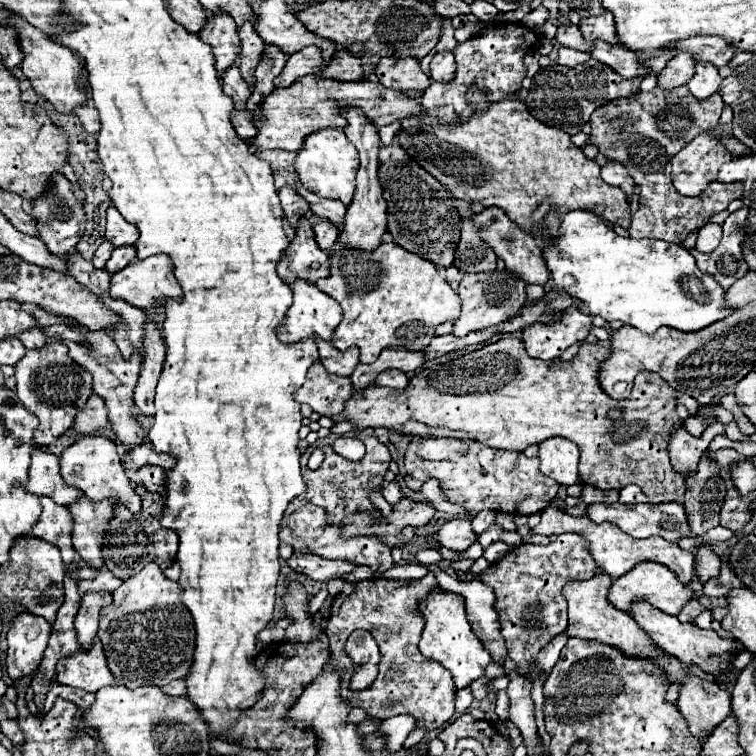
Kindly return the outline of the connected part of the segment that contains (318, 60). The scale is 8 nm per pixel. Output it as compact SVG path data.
M316 45L304 47L302 51L288 57L282 73L276 77L274 83L276 83L276 87L286 87L304 75L318 73L320 67L322 67L322 55L320 55L318 47Z

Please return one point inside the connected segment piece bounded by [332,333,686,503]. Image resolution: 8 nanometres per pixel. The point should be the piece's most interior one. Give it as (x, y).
(501, 396)

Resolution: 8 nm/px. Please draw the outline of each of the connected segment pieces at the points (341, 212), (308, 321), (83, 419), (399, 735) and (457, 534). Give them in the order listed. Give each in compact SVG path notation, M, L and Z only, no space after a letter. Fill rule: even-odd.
M296 183L298 187L298 193L310 203L310 209L322 217L322 219L328 219L332 221L334 225L344 225L344 215L346 215L346 205L342 205L338 199L324 199L324 197L318 197L310 191L306 191L300 183Z
M296 279L290 287L294 291L294 303L286 311L282 323L278 325L278 339L284 339L284 343L296 343L298 339L304 339L304 337L320 337L328 341L334 327L342 319L340 305L332 297L322 293L314 283L308 283L304 279Z
M92 395L86 401L86 405L78 411L78 415L74 419L74 429L82 435L90 435L90 433L94 433L106 425L108 425L106 407L98 395Z
M394 715L384 719L380 725L380 731L388 735L386 749L398 751L414 727L416 727L416 719L412 715Z
M460 517L460 519L452 519L448 521L440 531L438 531L438 543L452 549L452 551L466 551L474 541L476 541L476 533L472 531L470 519Z

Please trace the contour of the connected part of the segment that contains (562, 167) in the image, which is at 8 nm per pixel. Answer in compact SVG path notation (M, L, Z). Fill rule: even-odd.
M470 85L466 101L474 107L468 121L428 127L428 131L398 131L400 147L414 163L436 177L454 197L480 201L484 207L500 207L504 213L532 235L540 223L530 221L530 213L544 197L550 199L550 211L544 219L552 235L558 233L562 215L572 209L590 209L614 225L628 229L630 203L618 187L610 187L600 177L596 161L584 157L582 149L570 141L570 135L540 123L530 115L524 101L510 93L500 101L488 101L488 93Z

